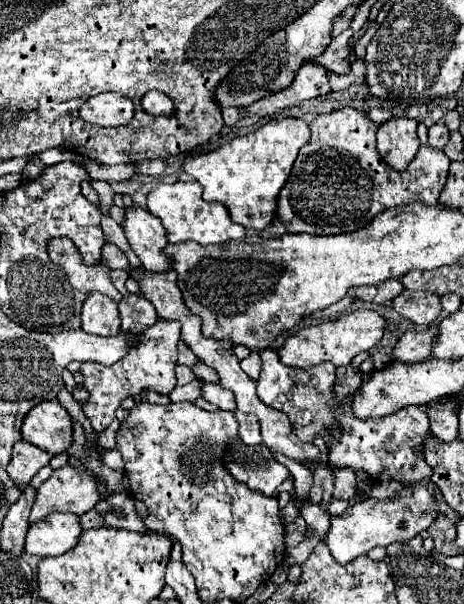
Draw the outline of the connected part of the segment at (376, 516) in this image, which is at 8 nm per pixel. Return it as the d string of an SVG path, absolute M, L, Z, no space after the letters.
M415 483L409 489L397 491L393 497L387 499L365 499L349 507L343 515L331 517L331 529L325 543L331 549L331 555L339 563L349 563L359 555L365 555L373 547L387 547L391 543L409 541L425 531L435 519L439 517L439 505L435 495L423 485Z

